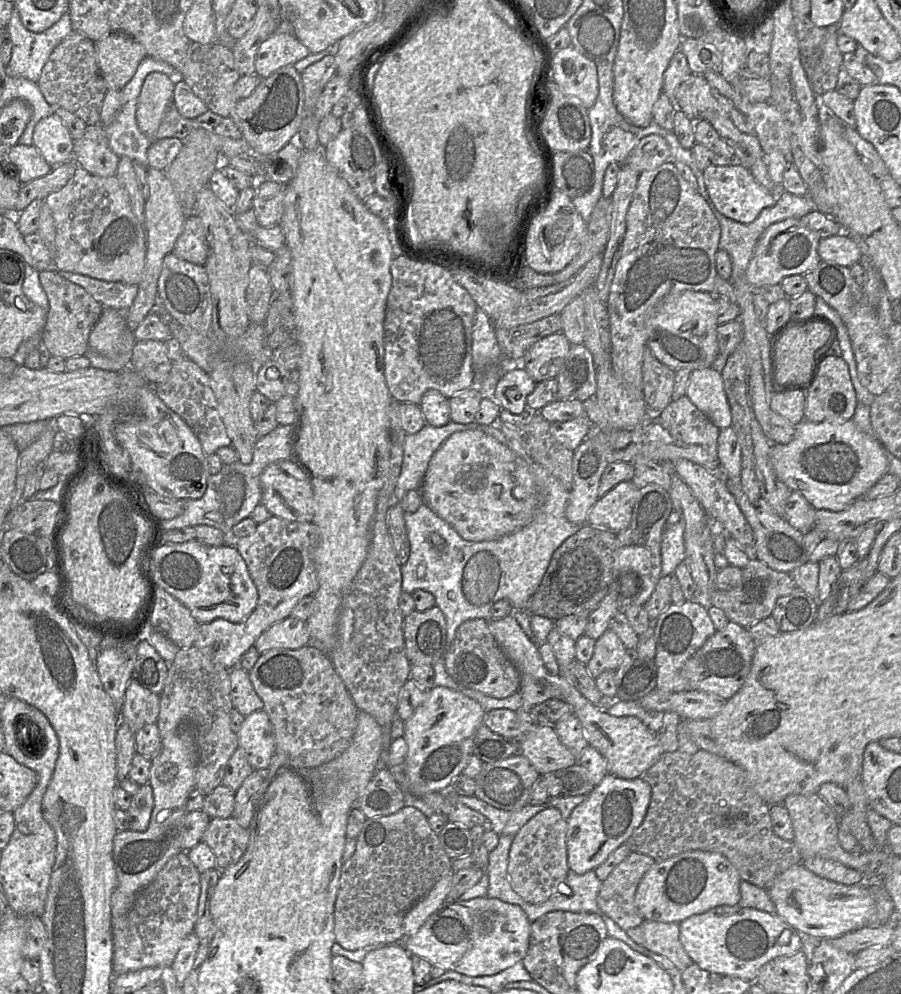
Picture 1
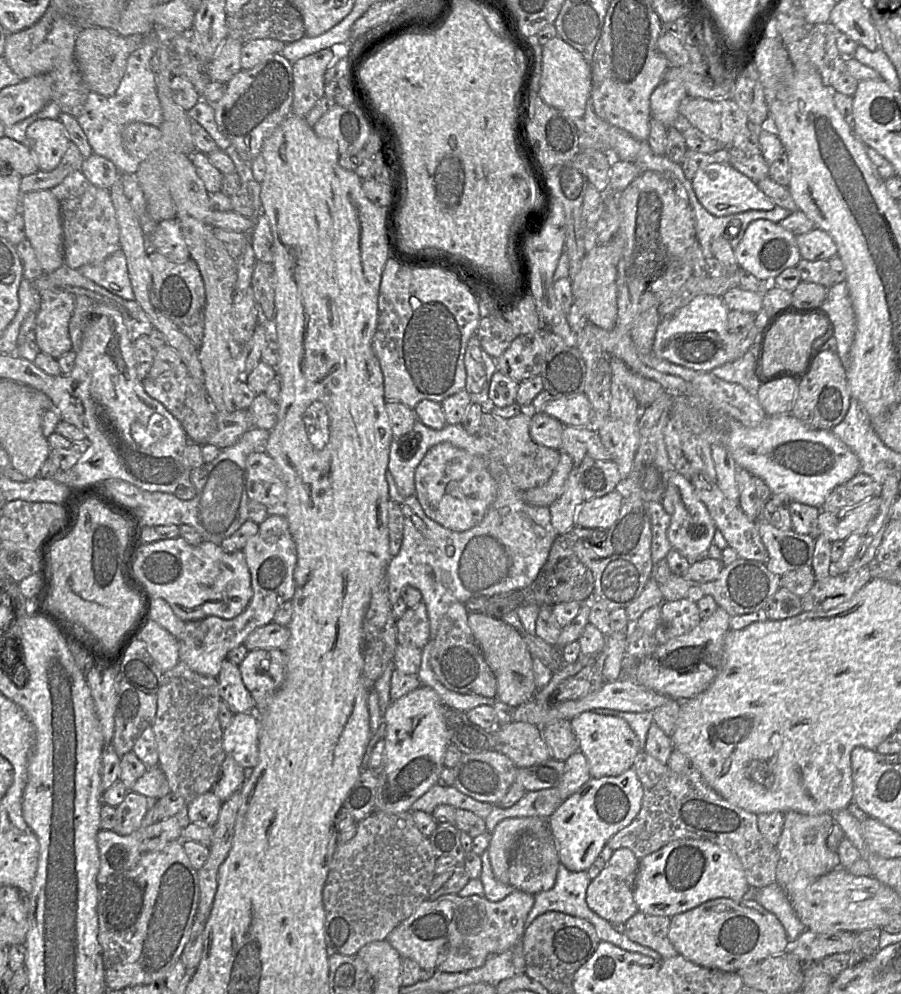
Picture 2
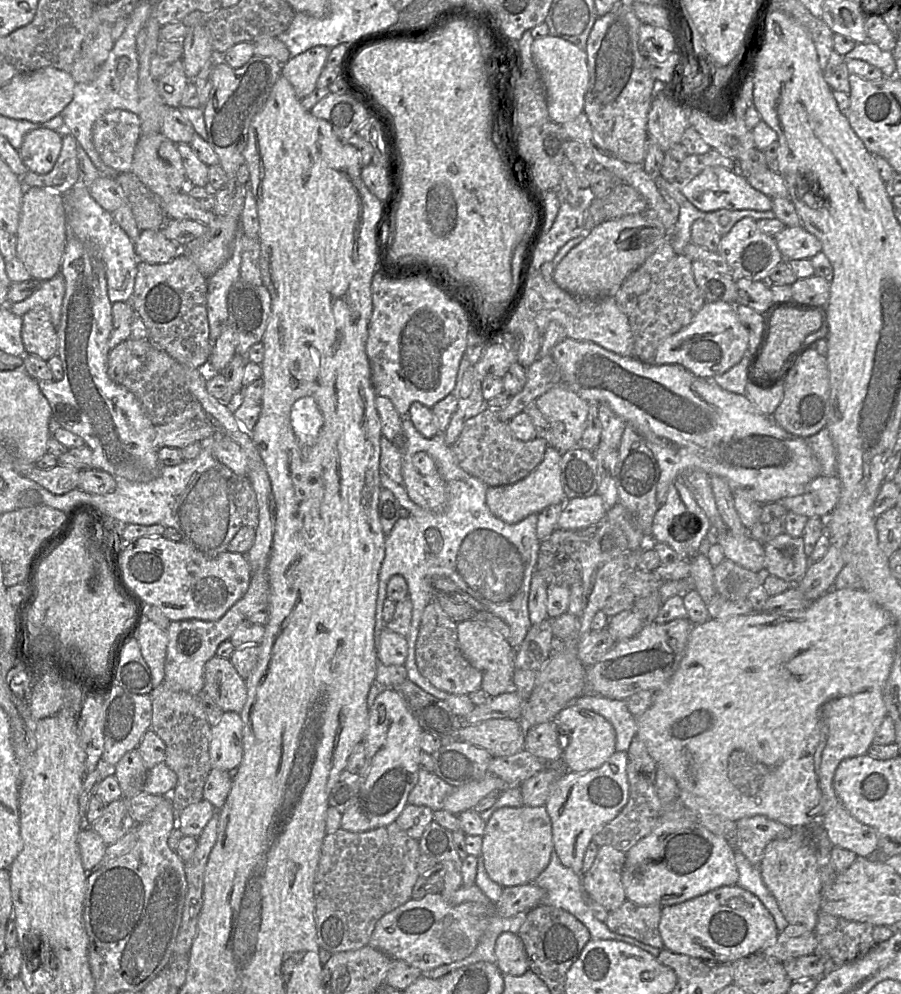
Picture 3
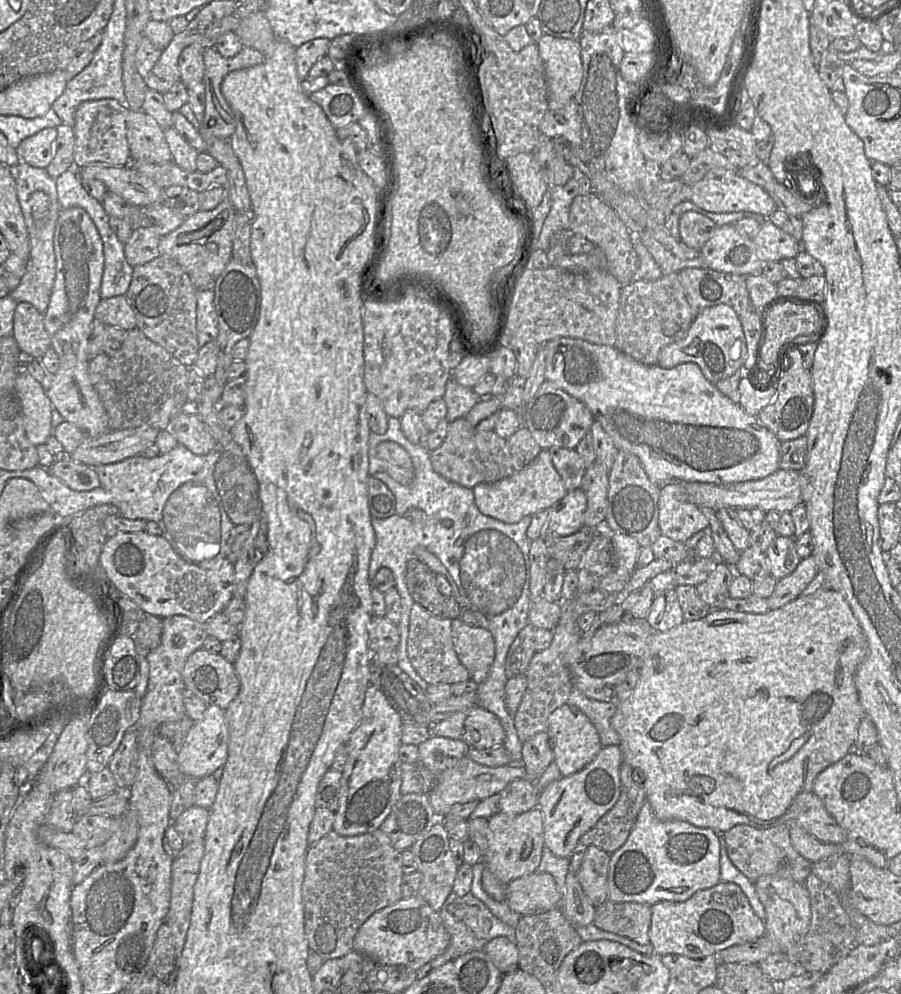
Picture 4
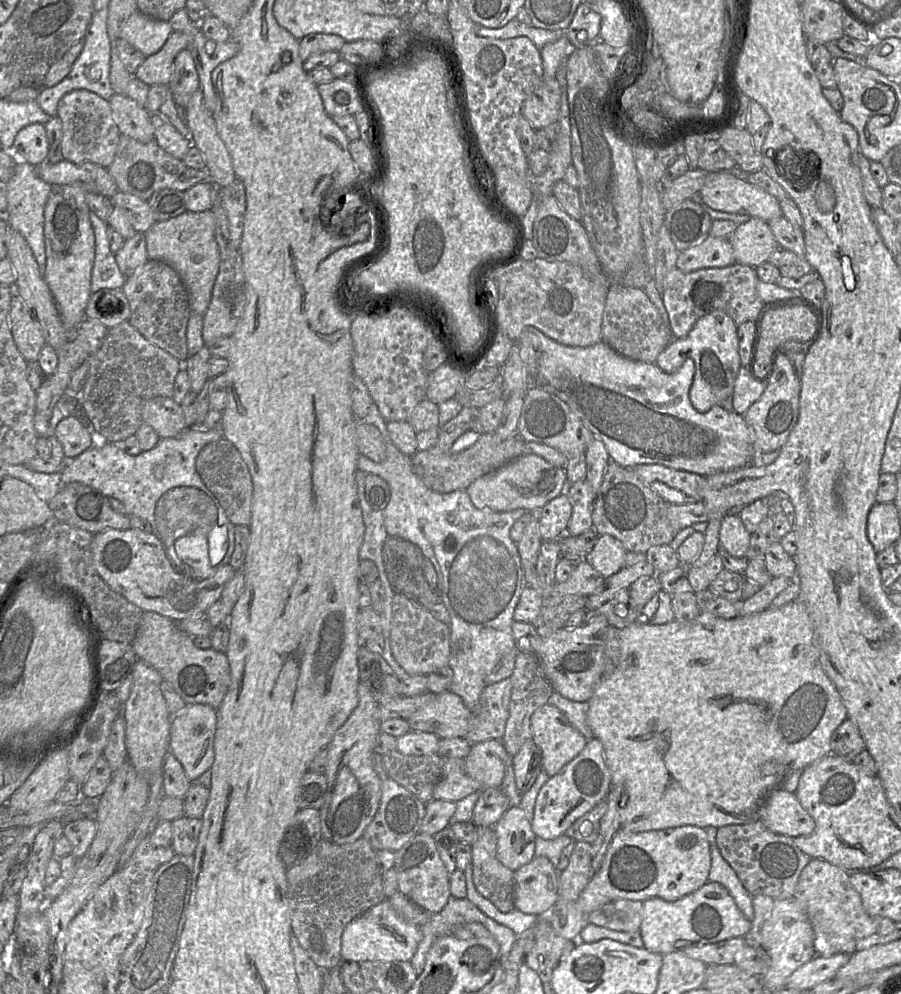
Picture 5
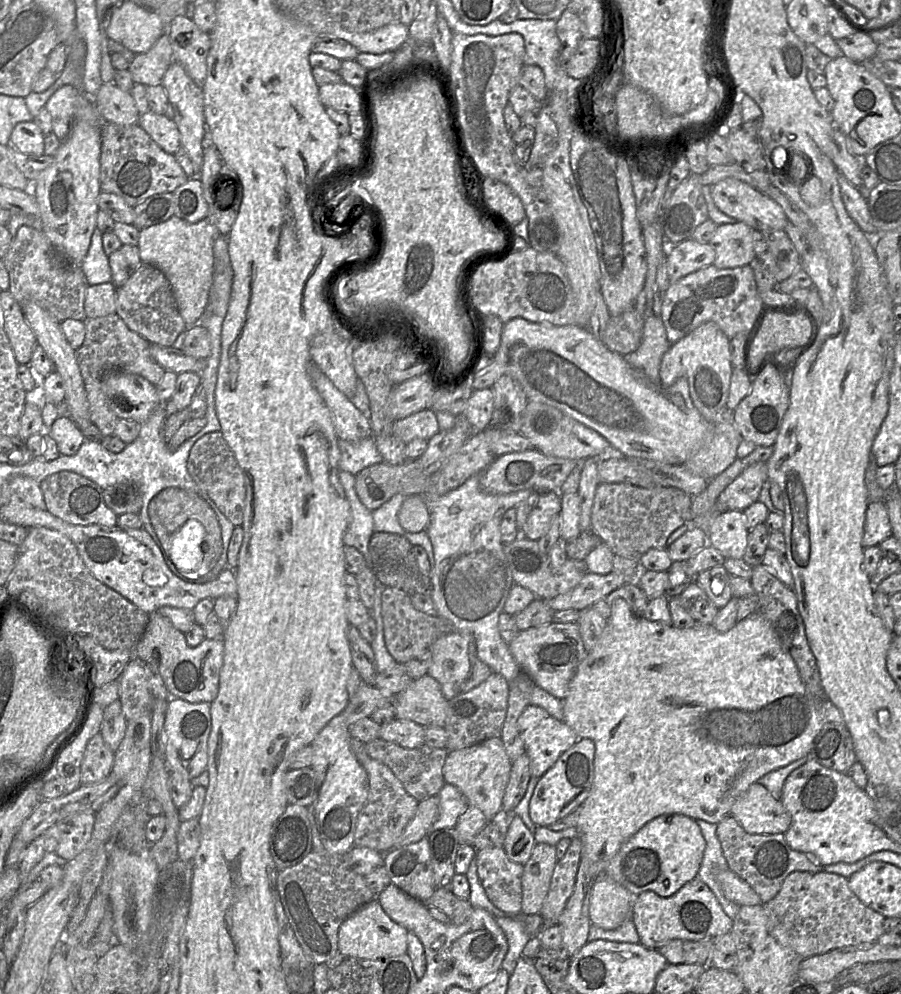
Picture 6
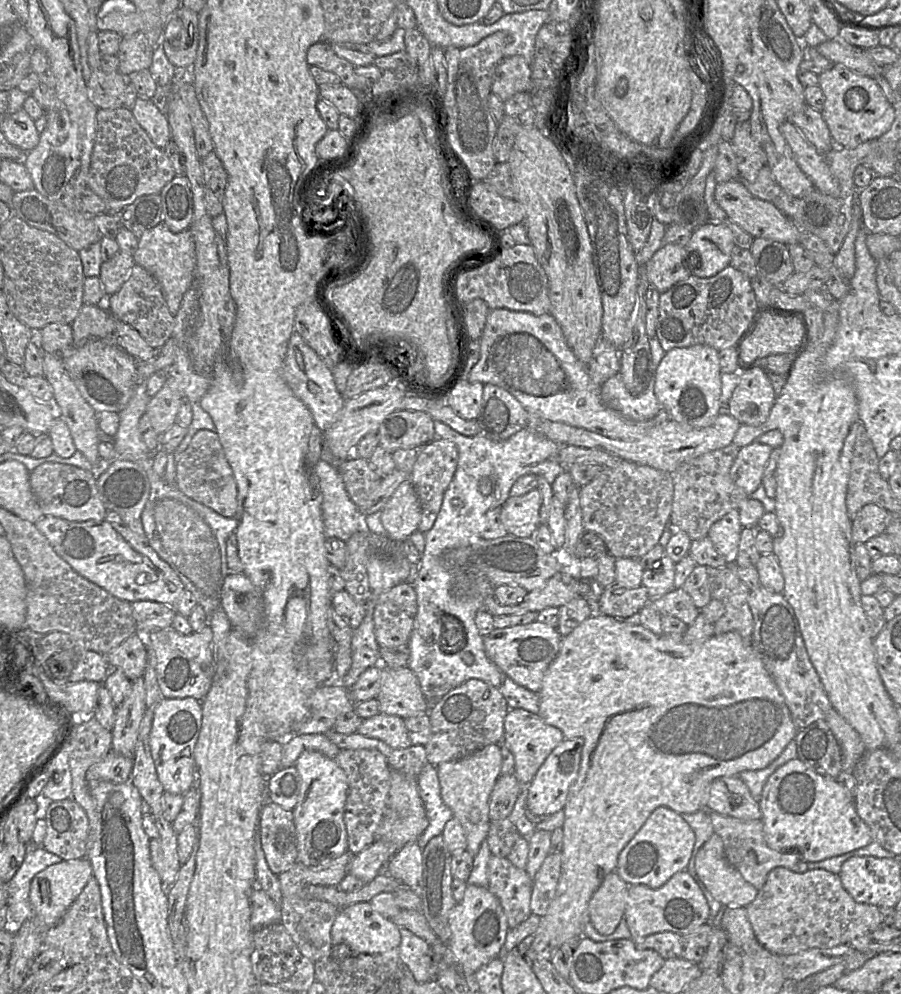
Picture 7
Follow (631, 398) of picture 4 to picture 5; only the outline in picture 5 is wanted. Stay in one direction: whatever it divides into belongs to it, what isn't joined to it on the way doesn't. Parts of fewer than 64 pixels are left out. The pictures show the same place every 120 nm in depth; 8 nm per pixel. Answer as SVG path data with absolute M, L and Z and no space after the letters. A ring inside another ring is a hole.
M532 326L524 328L514 343L519 347L531 385L540 385L567 403L594 438L604 443L611 461L625 468L659 464L709 476L749 465L756 453L754 431L742 415L726 411L721 405L714 405L704 413L693 407L689 397L695 375L695 363L692 359L686 359L675 373L668 374L655 362L636 361L619 354L603 340L587 347L568 346Z

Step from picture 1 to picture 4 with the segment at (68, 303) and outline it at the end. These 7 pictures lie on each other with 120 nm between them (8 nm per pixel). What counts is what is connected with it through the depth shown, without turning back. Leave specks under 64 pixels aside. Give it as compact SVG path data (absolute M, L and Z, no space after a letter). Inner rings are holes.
M30 303L16 304L13 317L13 337L20 351L40 360L51 347L43 315Z

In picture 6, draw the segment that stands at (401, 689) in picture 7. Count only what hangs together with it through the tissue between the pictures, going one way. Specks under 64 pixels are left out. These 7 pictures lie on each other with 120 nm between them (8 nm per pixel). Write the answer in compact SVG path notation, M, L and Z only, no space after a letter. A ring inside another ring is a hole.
M424 675L411 683L393 698L396 719L416 722L423 727L444 727L448 700L440 683Z

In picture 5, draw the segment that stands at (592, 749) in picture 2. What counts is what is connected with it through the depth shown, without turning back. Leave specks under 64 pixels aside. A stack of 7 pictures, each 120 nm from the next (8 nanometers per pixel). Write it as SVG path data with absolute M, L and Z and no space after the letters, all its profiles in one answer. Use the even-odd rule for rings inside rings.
M545 704L531 717L532 739L541 750L542 768L549 776L557 774L586 746L588 740L571 725L566 716L555 706Z

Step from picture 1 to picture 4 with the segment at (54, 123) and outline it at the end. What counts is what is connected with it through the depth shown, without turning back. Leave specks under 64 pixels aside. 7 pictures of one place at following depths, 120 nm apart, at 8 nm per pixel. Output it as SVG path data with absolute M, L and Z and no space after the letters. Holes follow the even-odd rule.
M50 127L22 140L15 150L19 162L32 167L47 168L54 156L56 137L56 129Z

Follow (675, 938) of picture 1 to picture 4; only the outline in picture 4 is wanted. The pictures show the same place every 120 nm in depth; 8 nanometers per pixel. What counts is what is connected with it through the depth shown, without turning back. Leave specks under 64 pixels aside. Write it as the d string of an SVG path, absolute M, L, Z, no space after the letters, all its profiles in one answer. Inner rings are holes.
M612 902L595 907L593 924L604 931L650 944L651 906L636 902Z

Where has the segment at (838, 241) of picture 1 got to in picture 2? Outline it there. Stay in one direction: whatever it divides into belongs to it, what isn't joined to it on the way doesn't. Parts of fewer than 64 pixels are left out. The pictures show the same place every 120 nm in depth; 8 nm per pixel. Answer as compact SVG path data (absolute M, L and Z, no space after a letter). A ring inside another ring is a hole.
M814 229L796 236L797 246L803 260L820 261L837 256L837 247L825 231Z

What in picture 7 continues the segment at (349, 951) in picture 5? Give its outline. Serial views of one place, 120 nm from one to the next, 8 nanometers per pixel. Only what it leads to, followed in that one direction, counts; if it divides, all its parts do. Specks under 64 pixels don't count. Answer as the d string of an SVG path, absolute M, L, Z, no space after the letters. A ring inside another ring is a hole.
M357 902L339 910L331 928L332 945L344 944L353 952L381 954L398 948L401 942L399 927L375 911L369 902Z

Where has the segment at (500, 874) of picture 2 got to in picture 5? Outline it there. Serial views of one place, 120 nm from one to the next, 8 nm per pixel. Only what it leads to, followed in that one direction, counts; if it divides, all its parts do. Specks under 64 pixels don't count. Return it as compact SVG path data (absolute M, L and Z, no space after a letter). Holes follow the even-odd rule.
M512 806L495 824L497 858L512 871L528 864L535 857L536 835L520 806Z

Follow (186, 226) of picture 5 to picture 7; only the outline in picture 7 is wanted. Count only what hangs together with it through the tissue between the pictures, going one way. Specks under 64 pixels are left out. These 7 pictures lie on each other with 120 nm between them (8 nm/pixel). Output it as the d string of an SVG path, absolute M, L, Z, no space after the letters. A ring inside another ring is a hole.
M160 222L139 237L133 258L136 264L155 277L161 287L169 311L173 315L177 314L184 294L195 283L195 245L190 231L184 230L174 233L163 222Z

